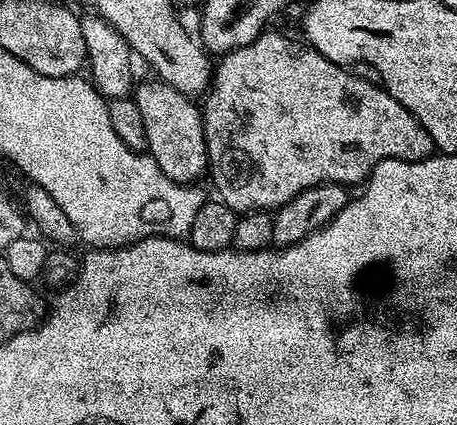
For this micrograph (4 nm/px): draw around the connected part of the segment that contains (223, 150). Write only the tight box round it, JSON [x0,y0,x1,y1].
[201,32,435,215]

